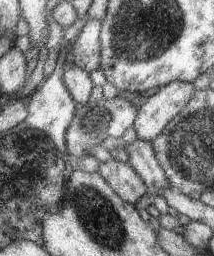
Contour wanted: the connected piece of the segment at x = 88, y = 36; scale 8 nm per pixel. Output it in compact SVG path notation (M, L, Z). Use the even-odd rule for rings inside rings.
M89 16L74 44L72 44L73 64L89 73L100 67L100 32L101 21L94 16Z

